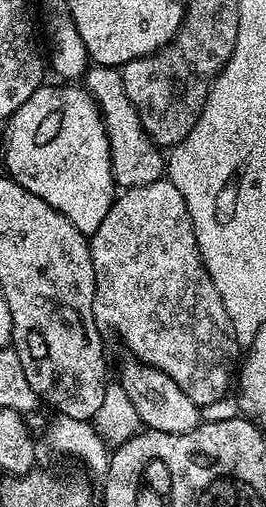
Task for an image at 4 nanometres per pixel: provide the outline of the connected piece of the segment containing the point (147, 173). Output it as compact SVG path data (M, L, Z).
M90 65L83 75L83 88L93 97L97 111L105 125L105 135L109 141L109 155L113 169L113 181L118 187L128 188L155 184L162 181L167 174L167 158L162 147L151 140L135 112L135 104L123 88L123 76L116 66Z

